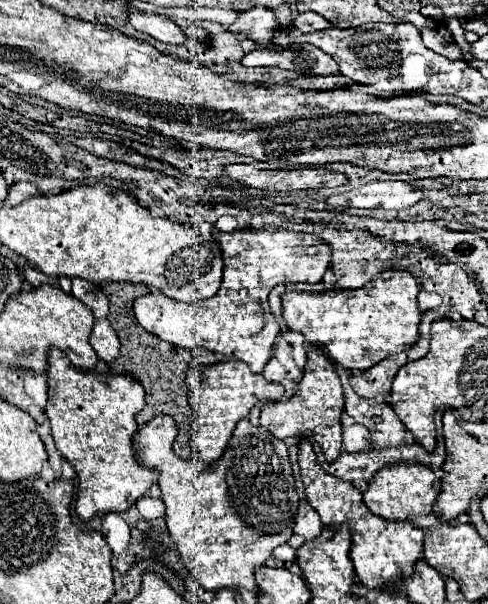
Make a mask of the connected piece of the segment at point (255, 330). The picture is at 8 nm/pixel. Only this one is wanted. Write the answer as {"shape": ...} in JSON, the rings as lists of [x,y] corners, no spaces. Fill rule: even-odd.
{"shape":[[[218,228],[212,230],[214,240],[220,244],[220,250],[224,254],[224,278],[220,284],[220,290],[216,296],[200,302],[180,302],[172,300],[160,292],[150,292],[134,302],[134,314],[138,322],[154,336],[182,348],[206,348],[212,352],[218,352],[222,356],[232,356],[250,366],[254,372],[262,372],[266,366],[274,340],[278,336],[278,322],[268,312],[268,294],[276,284],[282,282],[306,282],[316,284],[322,280],[326,268],[330,266],[332,250],[314,234],[302,234],[302,232],[290,232],[290,230],[234,230],[234,232],[222,232]]]}

